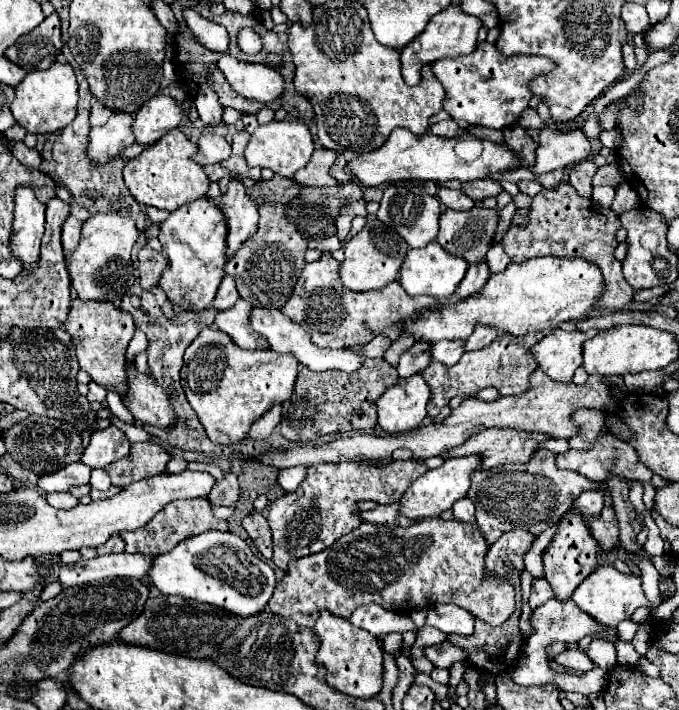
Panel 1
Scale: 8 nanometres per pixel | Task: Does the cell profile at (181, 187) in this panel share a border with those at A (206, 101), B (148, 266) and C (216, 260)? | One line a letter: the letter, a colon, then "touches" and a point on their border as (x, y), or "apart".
A: apart
B: apart
C: touches (187, 203)

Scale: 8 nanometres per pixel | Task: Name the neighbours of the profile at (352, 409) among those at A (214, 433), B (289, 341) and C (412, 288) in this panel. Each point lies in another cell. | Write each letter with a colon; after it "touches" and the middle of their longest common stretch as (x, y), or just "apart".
A: touches (293, 388)
B: touches (333, 368)
C: apart

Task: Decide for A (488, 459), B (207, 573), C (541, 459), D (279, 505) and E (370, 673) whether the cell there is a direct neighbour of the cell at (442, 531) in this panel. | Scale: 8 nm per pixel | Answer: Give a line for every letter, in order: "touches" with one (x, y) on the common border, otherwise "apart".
A: apart
B: touches (272, 594)
C: touches (482, 533)
D: touches (338, 539)
E: touches (331, 613)

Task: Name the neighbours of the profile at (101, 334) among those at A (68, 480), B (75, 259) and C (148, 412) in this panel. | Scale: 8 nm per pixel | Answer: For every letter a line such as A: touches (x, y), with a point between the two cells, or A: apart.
A: apart
B: touches (94, 300)
C: touches (127, 380)

